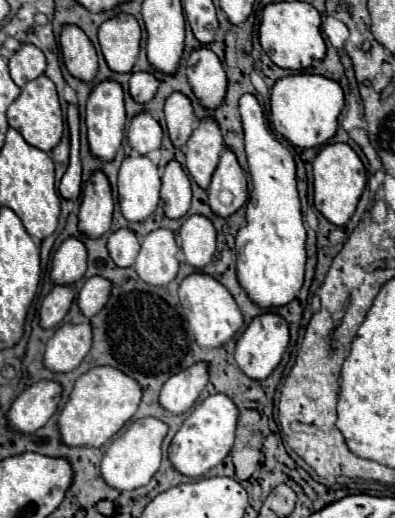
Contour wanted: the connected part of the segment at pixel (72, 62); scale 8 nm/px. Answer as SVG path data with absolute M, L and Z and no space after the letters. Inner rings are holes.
M66 25L60 35L62 61L72 77L90 83L96 77L96 49L86 33L76 25Z

